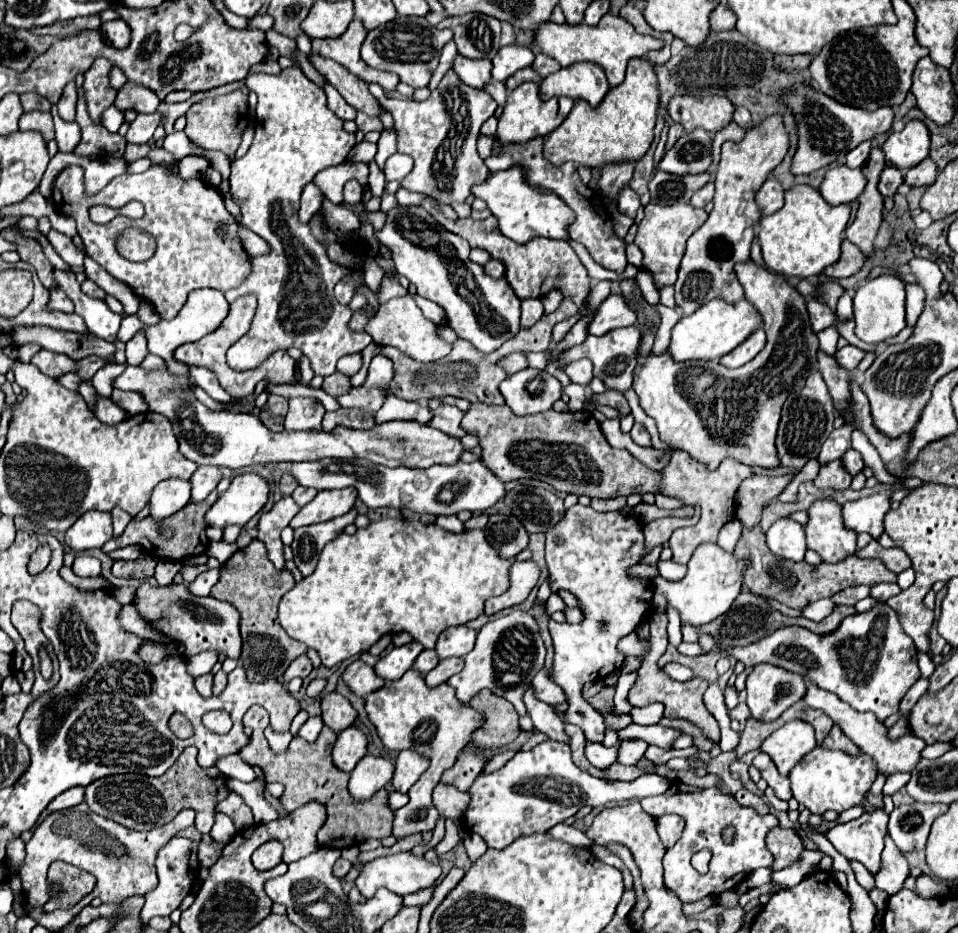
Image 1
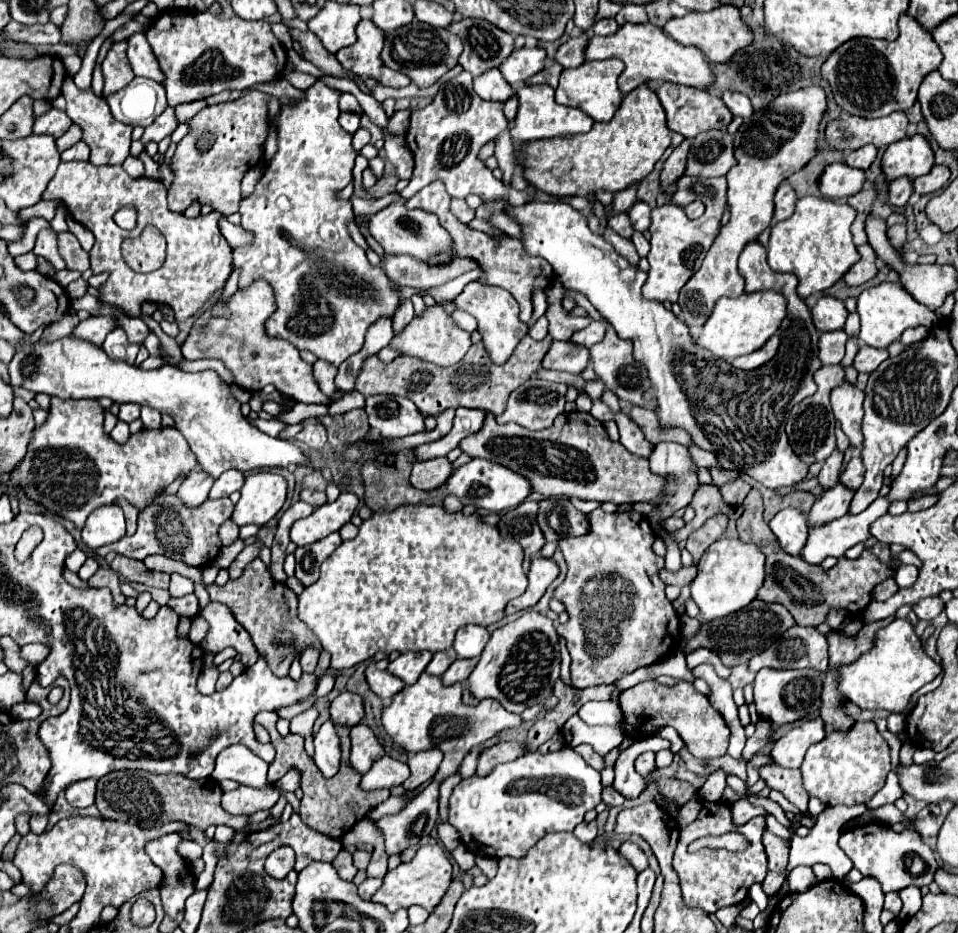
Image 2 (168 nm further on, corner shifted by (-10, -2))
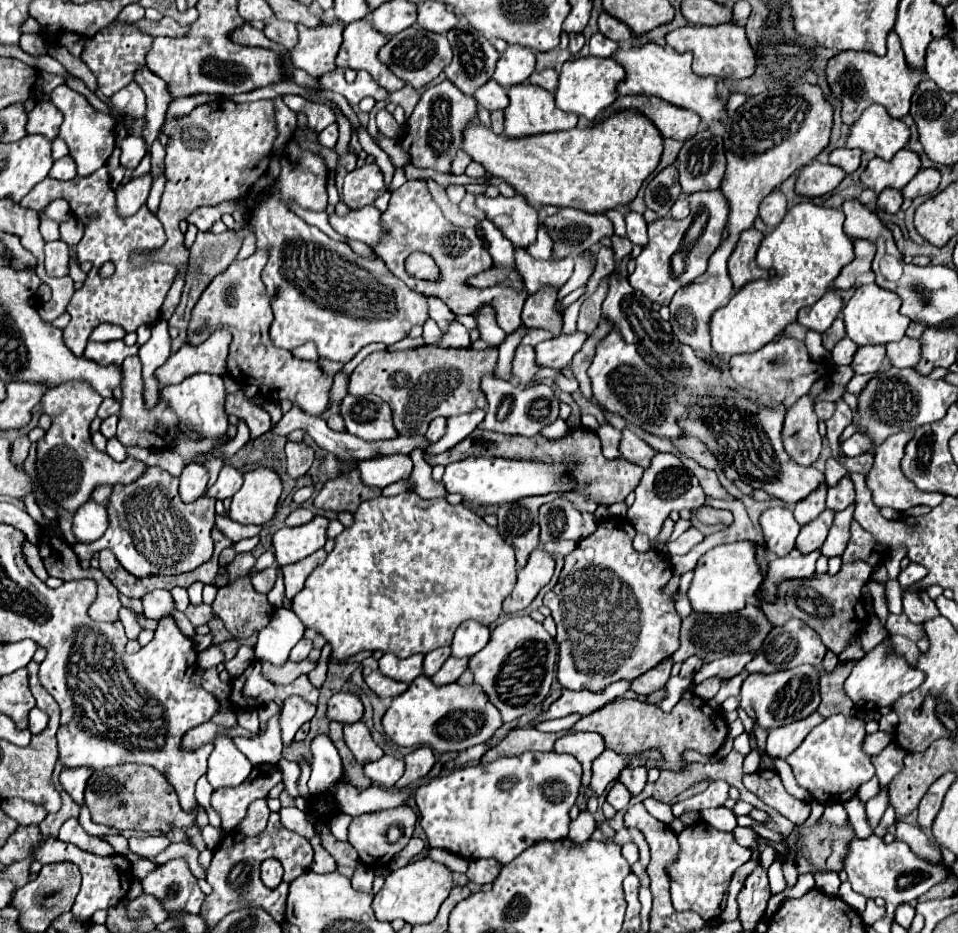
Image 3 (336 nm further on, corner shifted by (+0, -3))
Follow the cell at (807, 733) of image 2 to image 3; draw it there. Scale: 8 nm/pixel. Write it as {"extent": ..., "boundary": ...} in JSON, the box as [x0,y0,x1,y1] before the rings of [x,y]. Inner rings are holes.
{"extent":[767,711,825,759],"boundary":[[[815,711],[813,715],[809,715],[801,721],[795,721],[795,723],[785,725],[785,727],[771,729],[769,739],[767,739],[767,753],[771,757],[785,759],[789,753],[793,753],[803,743],[803,739],[809,735],[809,731],[823,721],[825,721],[825,717]]]}

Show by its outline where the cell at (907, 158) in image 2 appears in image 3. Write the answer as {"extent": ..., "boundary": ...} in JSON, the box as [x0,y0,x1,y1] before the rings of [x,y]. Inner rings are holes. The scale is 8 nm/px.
{"extent":[861,149,919,193],"boundary":[[[901,149],[891,161],[883,161],[879,157],[871,159],[867,169],[861,173],[861,183],[875,193],[881,193],[887,187],[903,189],[905,183],[909,183],[919,169],[919,155],[911,149]]]}

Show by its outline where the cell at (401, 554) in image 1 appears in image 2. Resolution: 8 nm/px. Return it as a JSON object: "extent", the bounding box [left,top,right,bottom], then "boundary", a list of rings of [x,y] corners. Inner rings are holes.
{"extent":[299,504,527,670],"boundary":[[[419,504],[419,506],[399,506],[393,512],[373,512],[373,516],[369,520],[365,520],[359,526],[359,534],[353,540],[343,542],[323,564],[321,564],[321,578],[307,586],[301,594],[299,594],[299,620],[303,620],[307,624],[307,628],[321,640],[323,650],[327,650],[331,654],[331,668],[341,670],[341,668],[351,668],[359,662],[365,662],[367,658],[375,656],[375,652],[419,652],[419,650],[429,650],[429,652],[439,652],[439,650],[449,650],[455,638],[455,632],[467,624],[479,624],[479,626],[489,626],[497,620],[503,618],[503,610],[507,606],[509,600],[521,596],[527,588],[527,576],[521,568],[523,562],[523,548],[517,542],[507,542],[501,538],[499,530],[495,526],[489,526],[485,522],[481,522],[477,518],[477,514],[473,516],[465,516],[463,512],[459,514],[447,514],[443,510],[443,506],[427,506],[427,504]]]}

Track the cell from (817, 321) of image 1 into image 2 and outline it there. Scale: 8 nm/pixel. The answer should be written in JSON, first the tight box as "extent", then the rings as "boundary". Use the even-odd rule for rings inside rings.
{"extent":[813,296,847,332],"boundary":[[[823,296],[813,308],[813,324],[817,326],[819,332],[831,332],[831,330],[841,330],[845,320],[847,320],[847,308],[843,300]]]}

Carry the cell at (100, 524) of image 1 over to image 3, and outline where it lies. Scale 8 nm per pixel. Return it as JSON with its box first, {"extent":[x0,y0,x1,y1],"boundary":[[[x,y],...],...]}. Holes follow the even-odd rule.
{"extent":[73,501,109,543],"boundary":[[[95,501],[83,503],[73,517],[73,533],[81,543],[91,543],[99,539],[107,527],[109,527],[107,511],[103,505]]]}

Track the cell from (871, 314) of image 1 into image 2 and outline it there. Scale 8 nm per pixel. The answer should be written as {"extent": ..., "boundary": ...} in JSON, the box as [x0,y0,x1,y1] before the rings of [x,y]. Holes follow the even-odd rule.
{"extent":[857,282,937,348],"boundary":[[[881,282],[879,286],[873,286],[865,292],[861,292],[857,298],[857,312],[861,316],[859,338],[861,338],[861,342],[865,342],[867,346],[873,346],[873,348],[887,348],[891,342],[899,340],[899,336],[907,328],[915,328],[919,324],[925,324],[927,328],[931,328],[937,324],[935,312],[931,312],[923,304],[915,302],[915,298],[911,298],[911,294],[907,294],[907,290],[903,290],[903,286],[899,282]]]}

